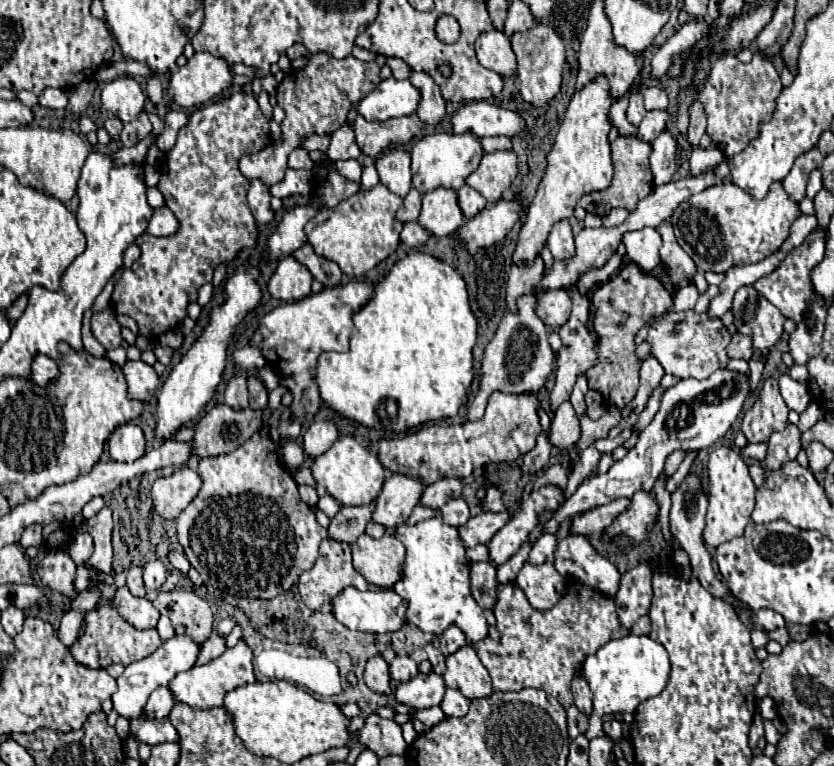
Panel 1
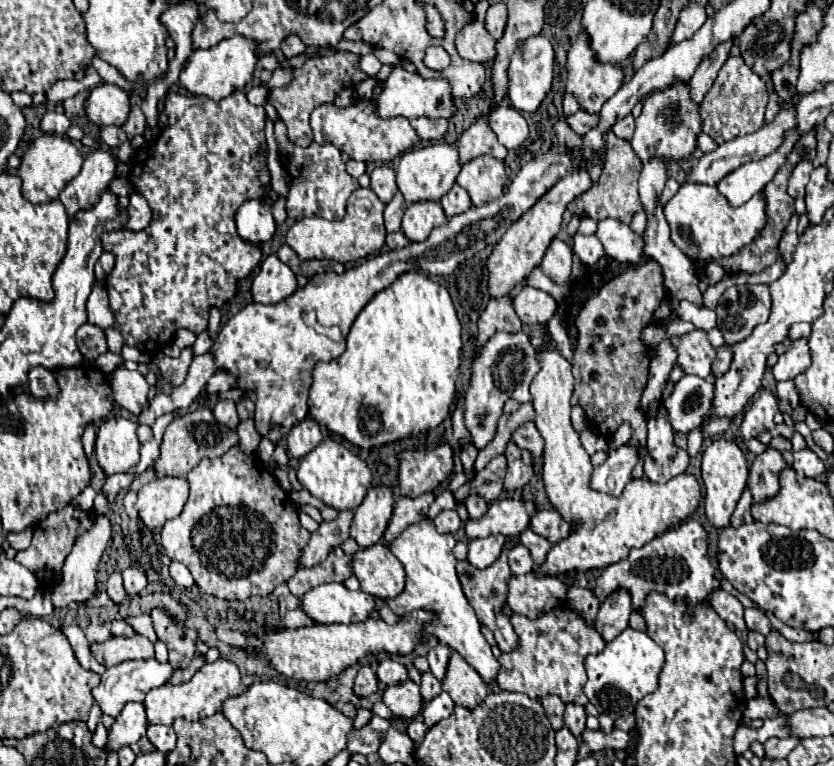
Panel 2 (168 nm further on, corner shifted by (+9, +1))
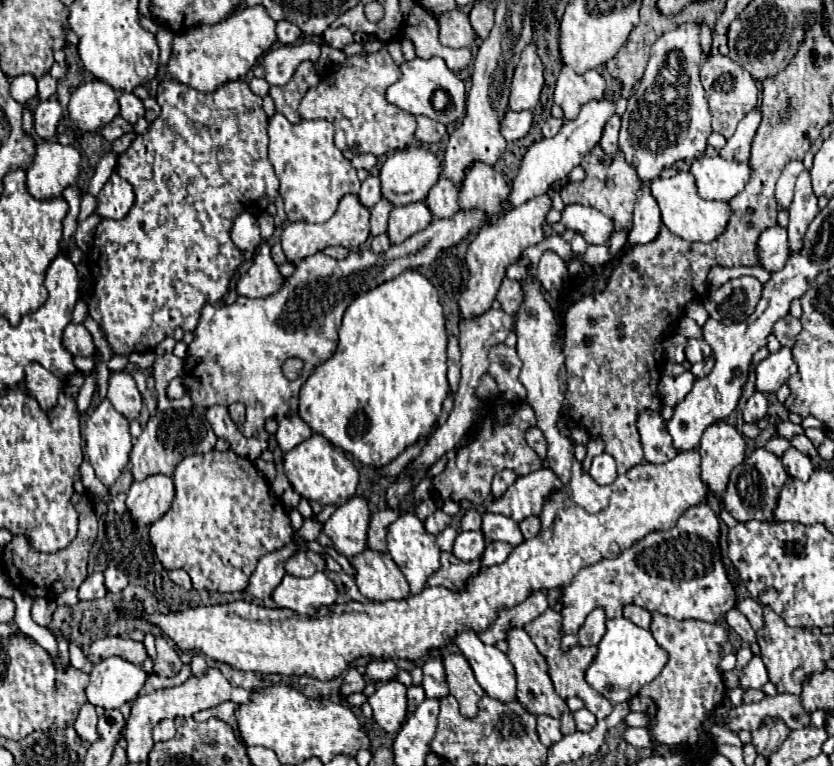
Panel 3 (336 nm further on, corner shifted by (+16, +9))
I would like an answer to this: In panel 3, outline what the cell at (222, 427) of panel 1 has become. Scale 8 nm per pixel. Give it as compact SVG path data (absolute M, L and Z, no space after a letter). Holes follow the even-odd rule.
M196 406L190 410L168 408L164 412L156 412L154 416L150 416L144 432L136 438L136 442L132 446L132 452L130 452L132 478L144 480L152 474L172 476L182 458L186 458L188 454L208 452L214 448L214 444L216 444L216 436L200 408L196 408Z

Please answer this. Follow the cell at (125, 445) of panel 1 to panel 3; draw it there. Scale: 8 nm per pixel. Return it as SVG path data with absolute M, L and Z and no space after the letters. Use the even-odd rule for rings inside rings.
M102 400L86 422L86 458L94 466L96 476L102 480L104 486L112 486L114 480L120 476L122 468L128 464L128 456L132 450L128 424L130 422L122 414L118 414L108 400Z

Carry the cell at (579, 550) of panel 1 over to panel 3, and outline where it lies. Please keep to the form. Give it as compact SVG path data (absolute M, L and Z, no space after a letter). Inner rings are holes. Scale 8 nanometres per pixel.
M484 512L482 514L482 534L486 540L498 540L498 542L508 542L512 546L518 546L524 542L524 536L520 534L518 524L502 514L492 514Z

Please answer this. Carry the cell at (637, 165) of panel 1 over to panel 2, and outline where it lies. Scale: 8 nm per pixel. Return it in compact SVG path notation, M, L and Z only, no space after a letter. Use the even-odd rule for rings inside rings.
M607 130L607 134L605 134L605 166L603 166L603 174L597 180L597 184L593 184L587 192L577 196L567 206L569 212L577 214L577 216L589 216L589 218L595 218L595 220L613 218L613 220L629 224L633 214L643 208L643 204L639 204L639 190L637 190L639 172L641 172L641 160L639 160L639 156L635 156L631 144L627 140L615 136L613 130Z

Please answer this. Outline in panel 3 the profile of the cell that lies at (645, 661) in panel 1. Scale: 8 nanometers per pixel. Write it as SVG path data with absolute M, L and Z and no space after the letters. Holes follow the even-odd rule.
M616 618L606 622L606 634L598 644L598 656L586 672L586 682L612 704L618 704L638 694L644 684L652 682L666 662L668 654L662 646L658 646L650 630L644 630L626 618Z

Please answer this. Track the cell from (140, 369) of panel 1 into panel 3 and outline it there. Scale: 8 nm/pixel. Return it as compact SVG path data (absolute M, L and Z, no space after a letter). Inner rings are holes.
M114 372L110 374L110 388L108 388L108 400L112 406L122 414L128 416L128 420L136 420L142 408L142 398L136 388L134 378L128 372Z

